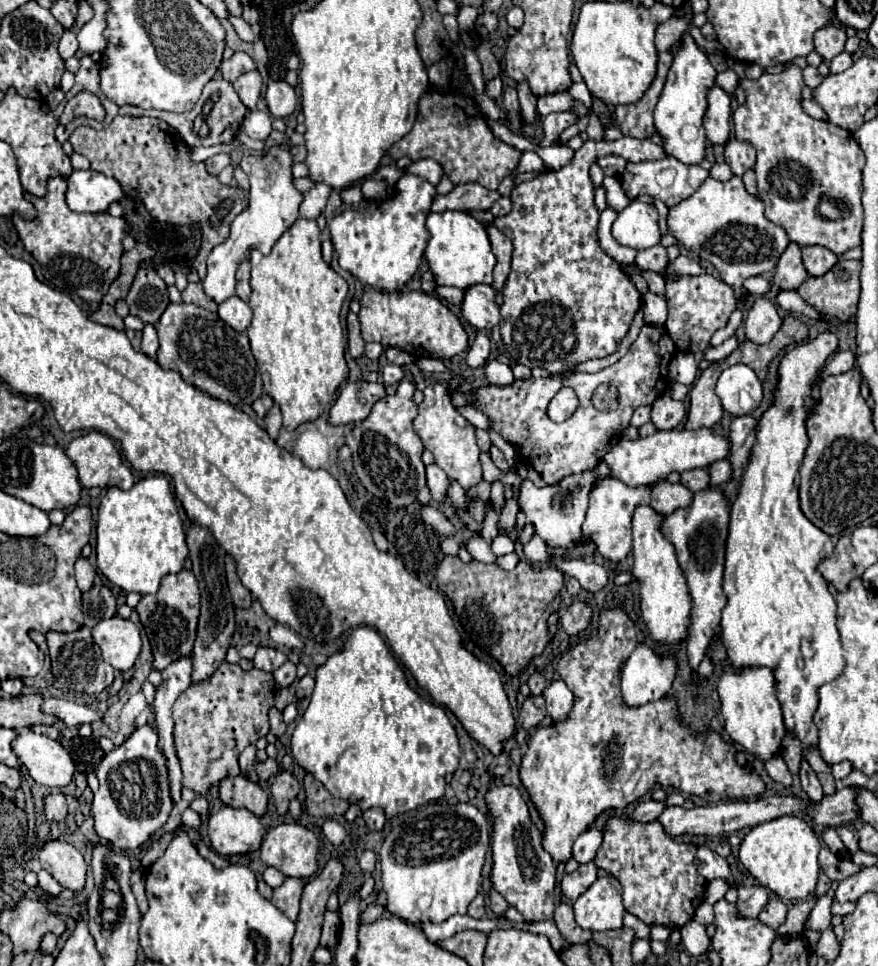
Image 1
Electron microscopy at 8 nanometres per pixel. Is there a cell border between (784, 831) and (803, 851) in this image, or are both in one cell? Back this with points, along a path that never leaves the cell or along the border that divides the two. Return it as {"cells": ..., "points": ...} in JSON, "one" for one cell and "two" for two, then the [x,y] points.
{"cells":"one","points":[[795,848]]}

